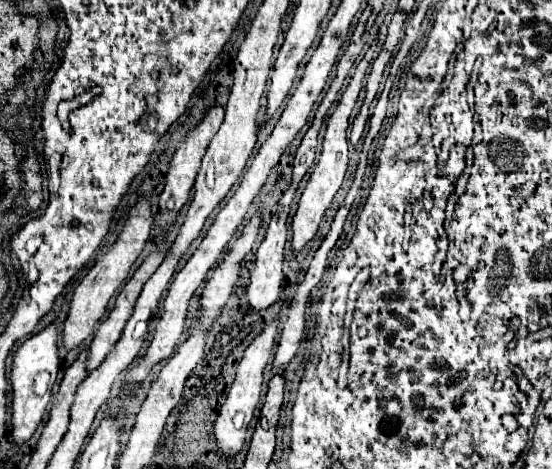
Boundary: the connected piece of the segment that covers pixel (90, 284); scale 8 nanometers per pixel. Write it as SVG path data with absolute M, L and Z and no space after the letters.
M140 198L140 202L132 208L130 218L124 224L124 230L118 238L118 242L108 250L108 254L104 258L100 258L90 272L84 276L84 280L78 284L78 288L74 290L74 298L70 302L70 312L68 318L64 322L64 336L62 336L62 346L66 350L74 350L76 346L80 346L86 338L92 336L94 326L100 322L100 318L106 312L106 306L110 302L110 298L114 296L114 292L124 284L124 280L128 278L128 272L132 268L132 264L136 262L136 258L140 256L144 244L148 242L150 236L150 228L152 228L152 214L150 214L150 206L146 202L146 198Z

